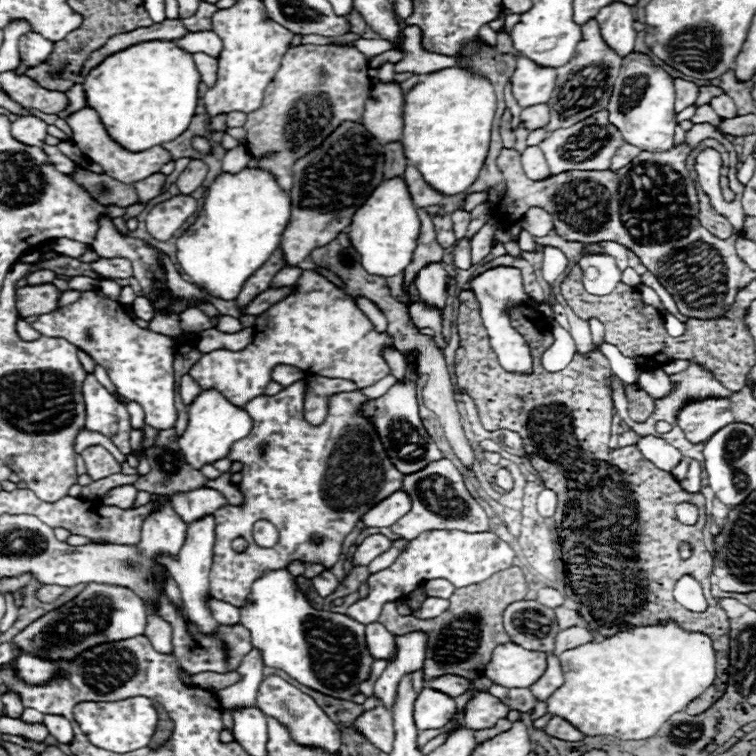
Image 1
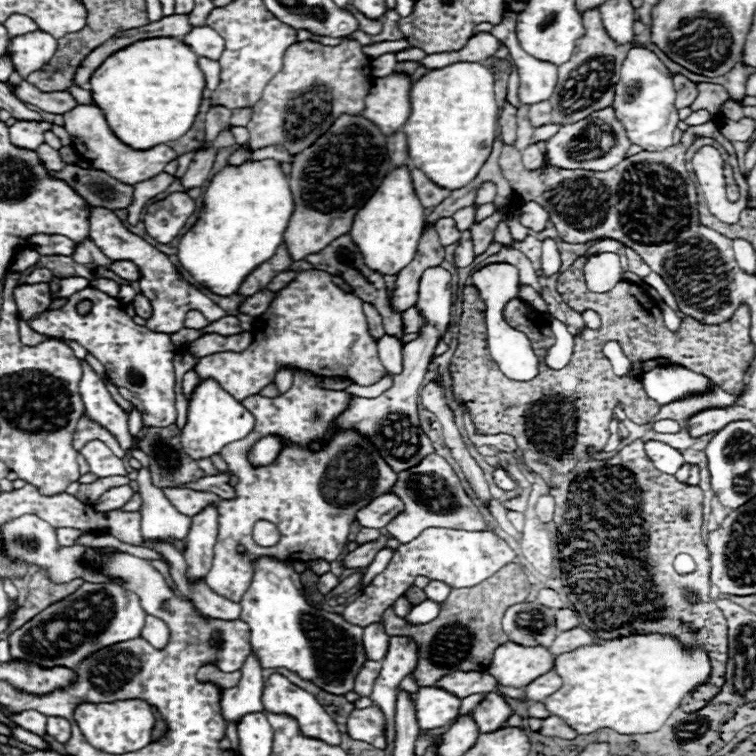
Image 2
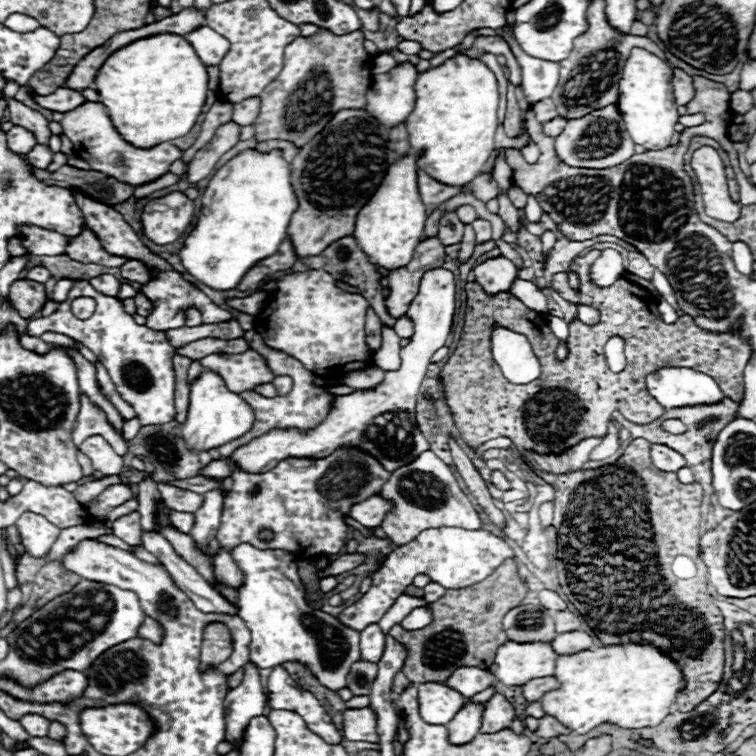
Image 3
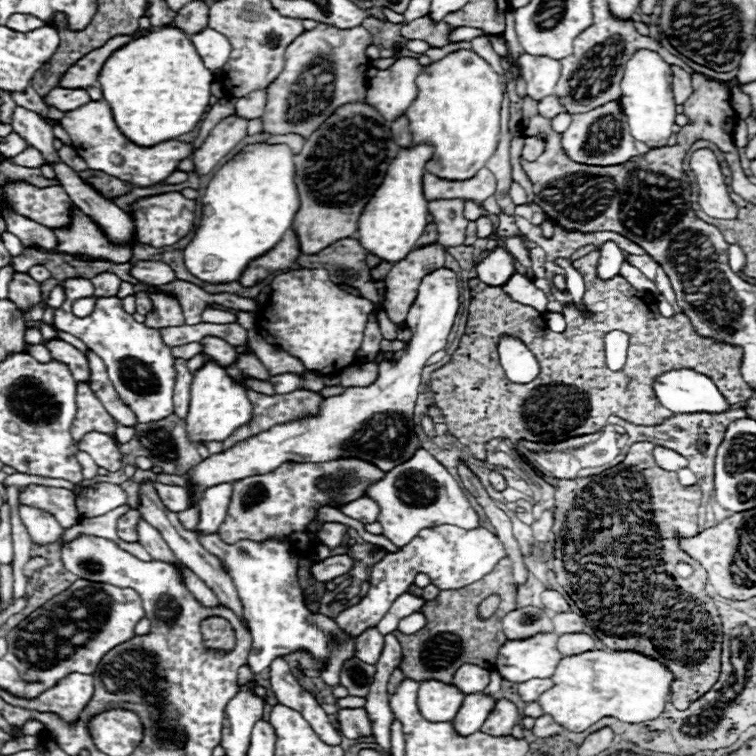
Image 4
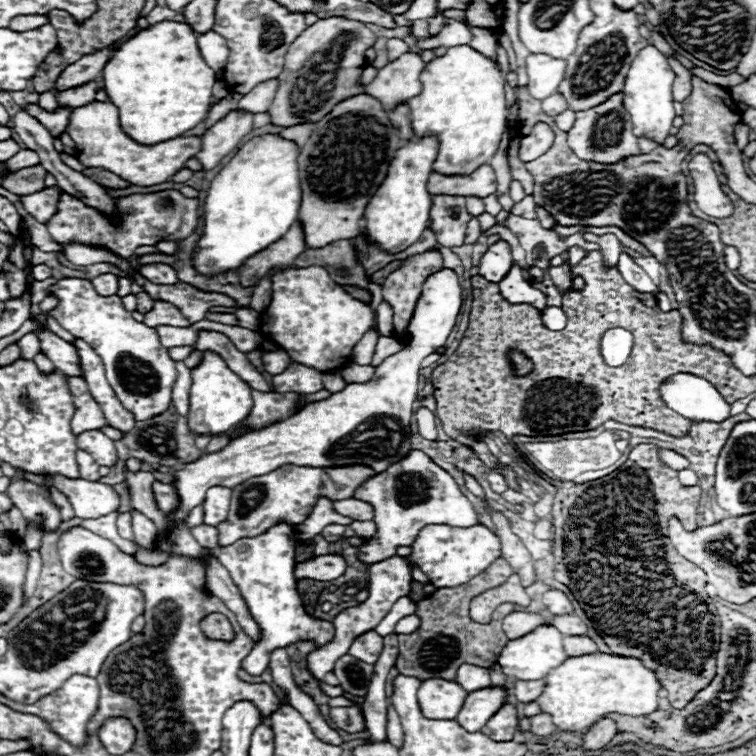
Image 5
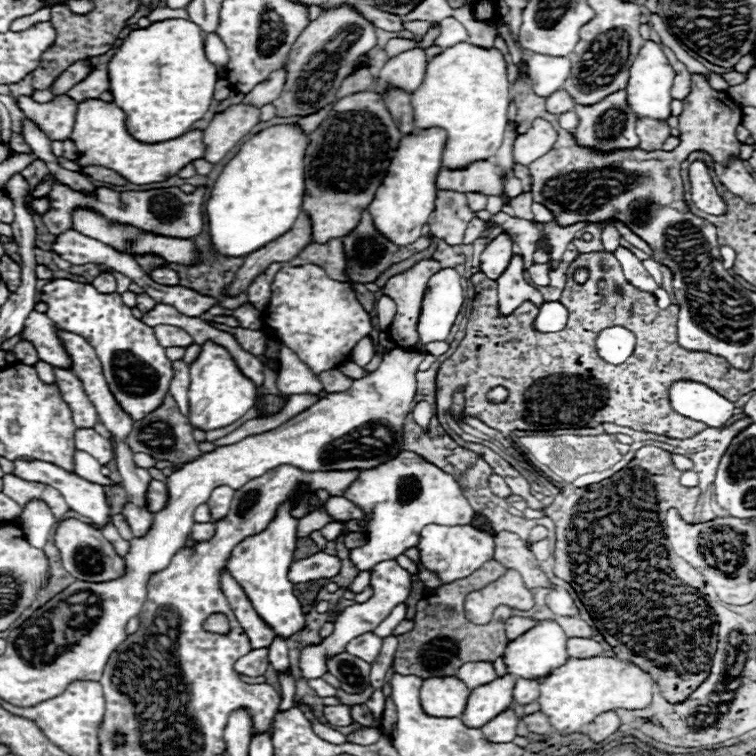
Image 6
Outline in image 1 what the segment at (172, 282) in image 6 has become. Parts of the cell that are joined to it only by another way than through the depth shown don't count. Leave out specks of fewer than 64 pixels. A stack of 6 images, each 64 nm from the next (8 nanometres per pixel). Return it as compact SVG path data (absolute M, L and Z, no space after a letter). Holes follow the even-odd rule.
M102 258L96 264L90 264L90 268L102 278L132 278L134 274L132 264L126 258Z

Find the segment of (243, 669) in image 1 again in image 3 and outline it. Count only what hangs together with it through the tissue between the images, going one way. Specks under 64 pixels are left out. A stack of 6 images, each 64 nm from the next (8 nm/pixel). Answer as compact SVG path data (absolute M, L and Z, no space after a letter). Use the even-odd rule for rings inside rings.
M250 662L244 666L244 680L240 686L232 688L224 700L224 716L226 716L226 736L224 740L230 744L242 746L244 732L252 718L262 716L266 706L266 696L260 684L258 668Z

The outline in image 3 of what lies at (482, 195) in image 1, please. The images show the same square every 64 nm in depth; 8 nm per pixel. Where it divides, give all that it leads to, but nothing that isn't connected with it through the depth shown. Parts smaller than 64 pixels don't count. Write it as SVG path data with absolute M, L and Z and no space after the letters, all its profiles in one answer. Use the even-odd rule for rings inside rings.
M480 172L472 182L464 184L464 186L468 186L470 192L472 192L478 200L482 200L482 202L488 202L488 200L496 198L496 194L498 194L498 184L496 184L496 180L494 180L490 174L484 174L484 172Z

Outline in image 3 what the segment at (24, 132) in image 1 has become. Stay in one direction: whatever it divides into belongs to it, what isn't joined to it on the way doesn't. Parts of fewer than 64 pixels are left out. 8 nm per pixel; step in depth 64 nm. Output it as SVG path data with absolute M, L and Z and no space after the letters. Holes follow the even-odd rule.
M14 126L6 134L6 144L8 144L8 150L12 150L14 154L24 154L24 152L30 152L36 146L36 138L28 130Z

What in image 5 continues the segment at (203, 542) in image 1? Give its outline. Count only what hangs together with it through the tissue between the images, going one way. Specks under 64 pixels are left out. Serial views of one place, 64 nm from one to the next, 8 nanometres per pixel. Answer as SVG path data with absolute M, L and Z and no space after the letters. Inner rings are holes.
M208 490L208 496L204 500L204 524L210 526L218 526L220 522L224 522L228 508L230 508L230 498L232 498L232 490Z

